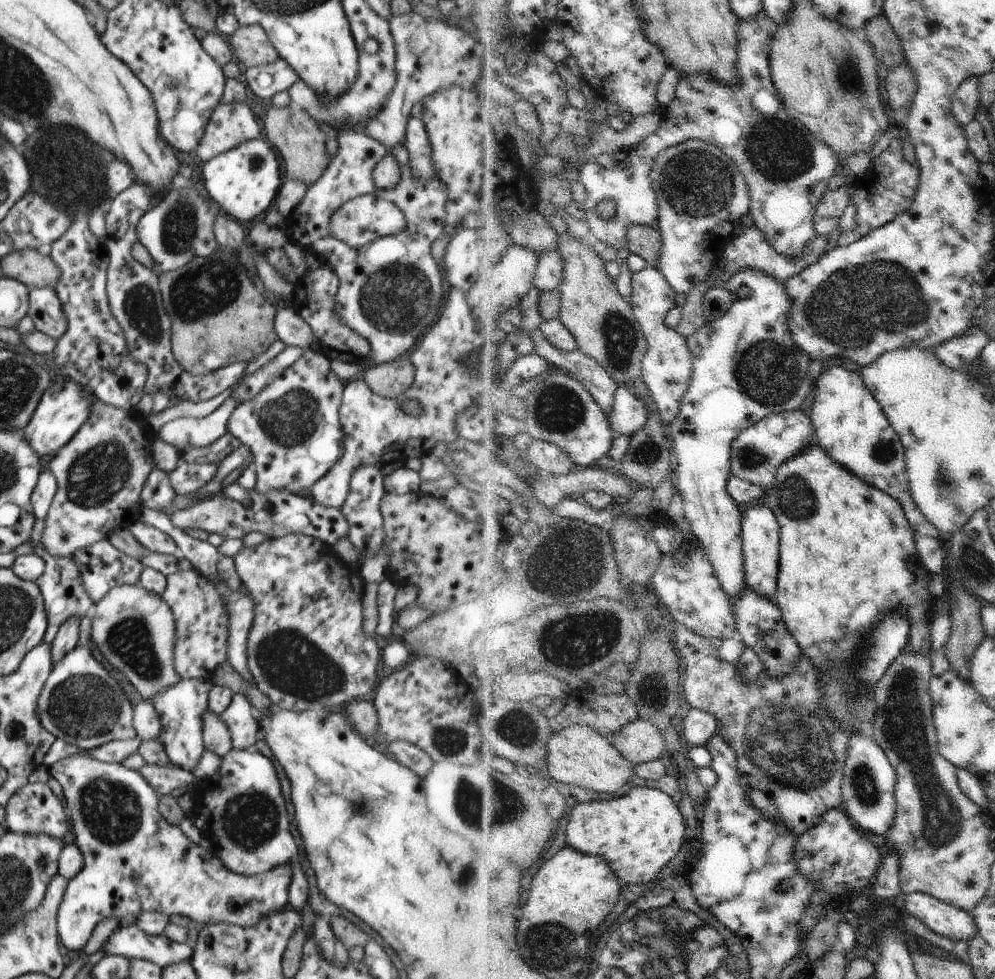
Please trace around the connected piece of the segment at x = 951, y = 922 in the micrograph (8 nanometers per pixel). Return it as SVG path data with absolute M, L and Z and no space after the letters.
M915 892L907 895L905 908L940 936L956 941L969 941L978 936L979 927L970 912L960 910L929 894Z

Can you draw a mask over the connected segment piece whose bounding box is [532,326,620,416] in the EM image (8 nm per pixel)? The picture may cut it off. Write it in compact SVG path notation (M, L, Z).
M542 326L532 332L532 338L536 340L537 351L550 364L559 371L569 372L586 385L586 388L592 392L594 398L601 403L602 408L606 410L606 414L612 416L614 412L614 402L616 402L616 392L620 387L612 375L606 370L606 367L596 358L588 356L582 349L568 352L568 350L560 350L556 348L544 334Z

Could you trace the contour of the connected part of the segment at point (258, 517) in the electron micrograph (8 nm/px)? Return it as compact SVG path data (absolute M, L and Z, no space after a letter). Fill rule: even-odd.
M248 490L251 502L249 504L240 503L230 497L217 496L208 497L197 502L190 508L175 509L170 513L172 524L180 530L188 530L188 528L198 528L208 532L209 534L218 534L227 538L244 538L247 534L262 534L265 539L282 538L286 534L302 534L304 536L314 537L322 542L332 546L340 540L340 538L348 537L350 527L343 517L342 511L334 506L322 506L318 502L314 502L311 495L306 498L304 494L294 494L290 490L270 490L270 492L262 492L262 490Z

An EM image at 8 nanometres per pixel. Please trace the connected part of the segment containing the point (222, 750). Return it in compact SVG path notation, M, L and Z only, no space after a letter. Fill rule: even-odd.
M206 708L206 714L202 716L202 728L206 750L223 757L233 749L230 730L226 728L226 722L222 722L220 714Z

